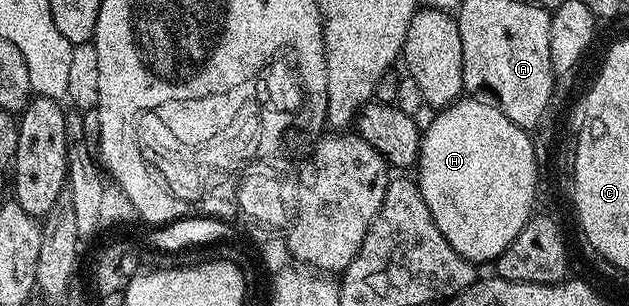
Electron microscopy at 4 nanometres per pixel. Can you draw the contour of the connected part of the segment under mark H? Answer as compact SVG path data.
M474 96L460 97L458 102L442 107L439 114L422 131L419 139L417 181L421 196L429 207L433 224L441 228L441 236L449 240L453 252L476 264L494 263L496 258L517 240L517 232L533 216L534 190L538 183L532 135L521 129L492 102Z

